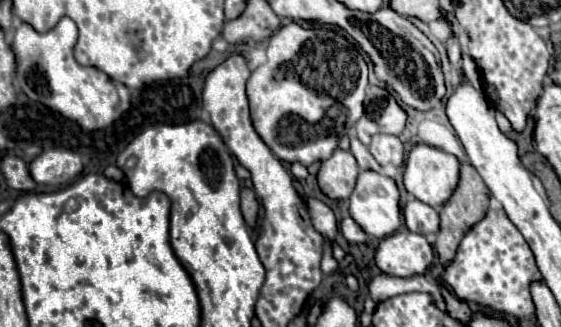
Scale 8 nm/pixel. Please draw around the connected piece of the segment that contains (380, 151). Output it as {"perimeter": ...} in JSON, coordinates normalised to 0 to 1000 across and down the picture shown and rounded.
{"perimeter":[[[670,410],[670,416],[663,416],[660,465],[663,465],[663,477],[670,483],[670,495],[677,508],[702,502],[709,514],[720,495],[720,446],[717,446],[713,422],[699,416],[699,410]]]}

